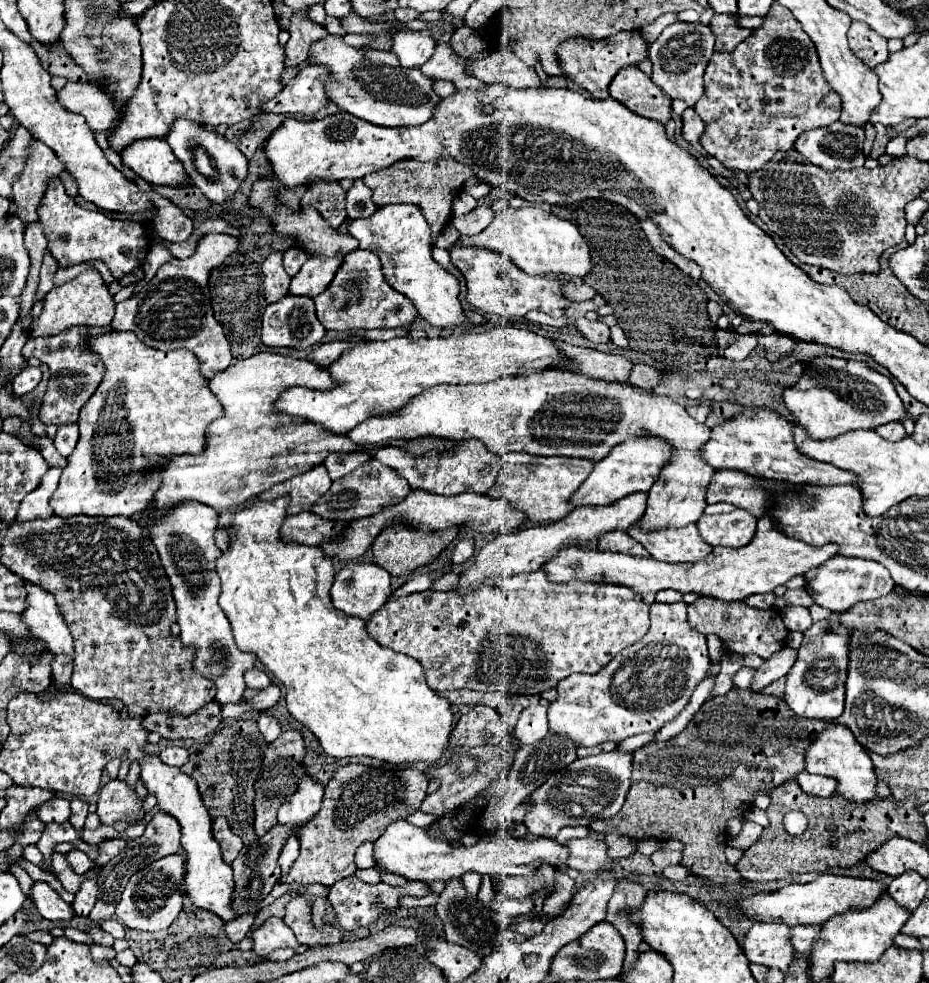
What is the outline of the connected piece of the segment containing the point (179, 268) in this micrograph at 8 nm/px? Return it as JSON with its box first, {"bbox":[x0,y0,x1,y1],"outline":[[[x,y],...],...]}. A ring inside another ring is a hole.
{"bbox":[111,234,237,378],"outline":[[[207,234],[199,240],[197,252],[185,260],[173,258],[163,264],[157,274],[143,286],[143,290],[117,304],[115,316],[111,320],[113,330],[131,330],[143,344],[157,350],[177,350],[187,348],[195,352],[201,374],[211,378],[215,372],[225,370],[233,356],[229,340],[213,316],[211,294],[209,294],[209,274],[215,266],[223,264],[227,256],[237,250],[237,238],[227,234]]]}

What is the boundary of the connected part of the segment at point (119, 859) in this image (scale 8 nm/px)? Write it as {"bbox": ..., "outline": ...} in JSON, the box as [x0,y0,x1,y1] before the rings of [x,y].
{"bbox":[89,812,181,924],"outline":[[[157,812],[157,814],[151,818],[151,822],[147,824],[145,834],[139,836],[139,838],[135,838],[135,840],[131,840],[119,856],[115,856],[109,864],[105,864],[105,866],[101,868],[101,872],[99,872],[99,876],[97,876],[97,888],[99,888],[99,892],[97,892],[97,904],[95,904],[95,908],[91,910],[89,918],[91,918],[95,924],[99,924],[99,922],[103,922],[103,920],[109,920],[109,918],[115,914],[115,906],[117,906],[117,902],[119,902],[119,898],[121,898],[121,892],[123,892],[127,880],[129,880],[139,868],[145,868],[147,864],[155,862],[157,858],[163,858],[163,856],[169,856],[169,854],[177,854],[179,848],[181,848],[181,846],[179,846],[179,824],[177,824],[177,820],[175,820],[173,816],[169,816],[169,814],[165,814],[165,812]]]}

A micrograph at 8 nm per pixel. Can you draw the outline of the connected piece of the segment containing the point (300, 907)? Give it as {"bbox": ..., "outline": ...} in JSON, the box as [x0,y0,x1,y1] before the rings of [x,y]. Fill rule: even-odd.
{"bbox":[283,894,341,946],"outline":[[[299,894],[293,896],[285,906],[283,922],[293,930],[297,940],[307,946],[321,946],[321,944],[337,944],[341,942],[341,932],[335,926],[323,924],[323,928],[315,928],[311,920],[311,906],[309,898]]]}

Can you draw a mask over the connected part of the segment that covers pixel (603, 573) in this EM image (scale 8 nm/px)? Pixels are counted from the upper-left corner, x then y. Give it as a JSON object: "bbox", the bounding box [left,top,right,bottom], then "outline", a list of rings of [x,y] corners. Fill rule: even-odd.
{"bbox":[545,518,837,602],"outline":[[[759,518],[757,532],[747,546],[741,548],[725,548],[717,546],[713,552],[693,564],[665,564],[653,558],[637,558],[613,552],[601,552],[591,548],[565,548],[553,560],[545,564],[545,572],[549,580],[567,582],[571,578],[585,582],[599,582],[605,578],[611,584],[621,584],[633,588],[639,594],[659,592],[665,588],[673,588],[679,592],[697,592],[701,596],[713,596],[725,602],[743,600],[751,594],[773,592],[777,586],[787,584],[791,578],[809,572],[811,568],[821,566],[825,560],[837,556],[837,544],[825,546],[809,546],[803,540],[789,538],[775,520]]]}

